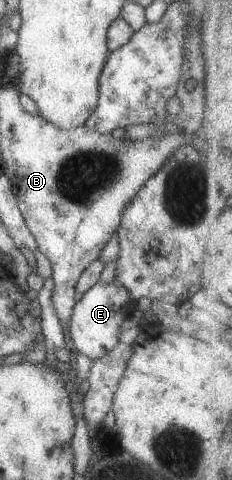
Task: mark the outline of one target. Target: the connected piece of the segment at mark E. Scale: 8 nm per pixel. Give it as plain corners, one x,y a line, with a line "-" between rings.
115,278
108,284
98,280
83,293
72,308
68,331
71,341
68,345
75,352
84,354
90,360
103,356
114,344
117,344
119,332
123,329
121,322
132,312
133,301
130,300
128,289
119,284

